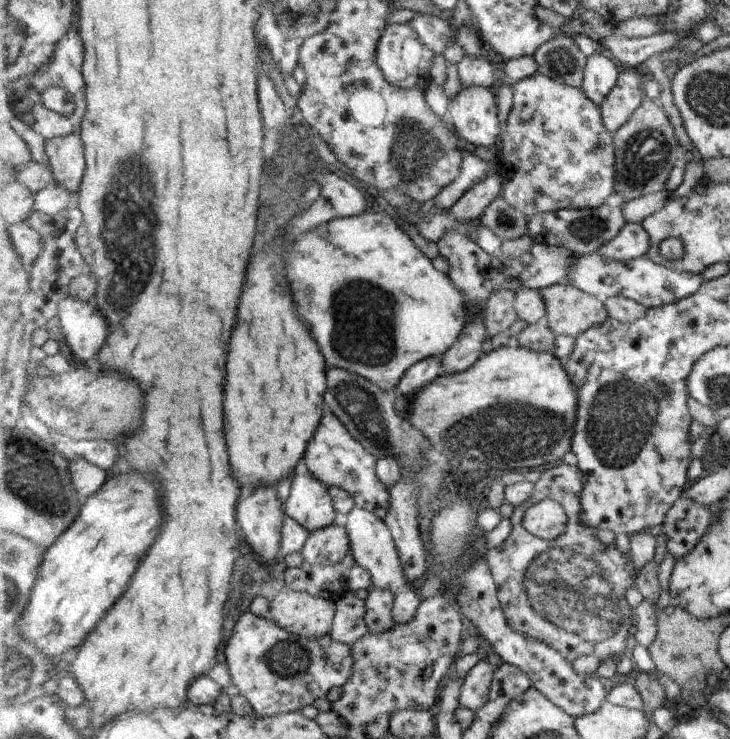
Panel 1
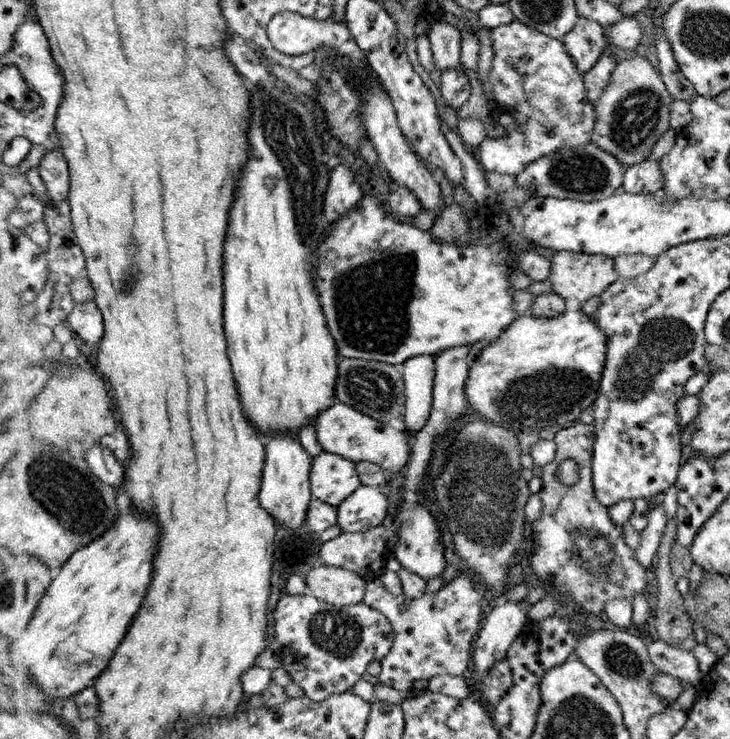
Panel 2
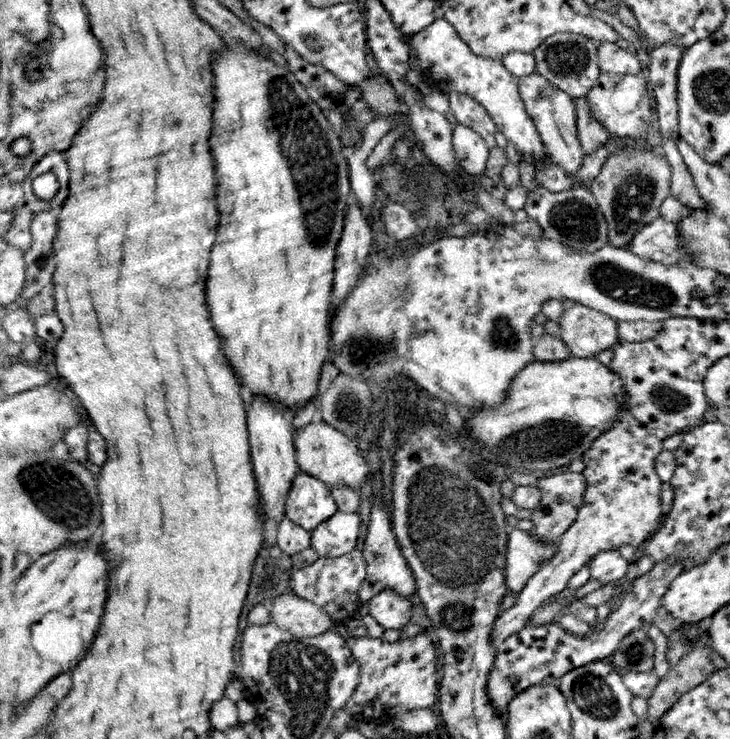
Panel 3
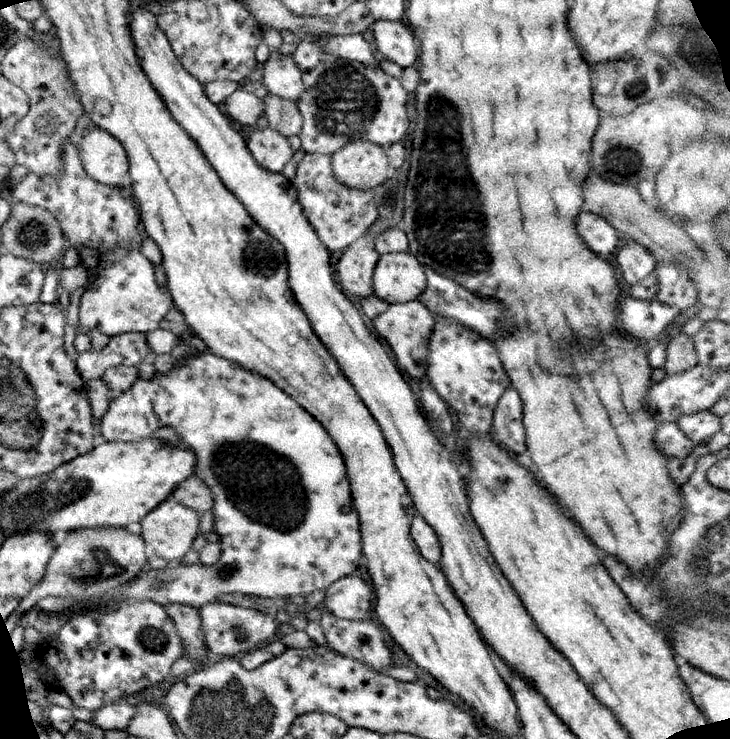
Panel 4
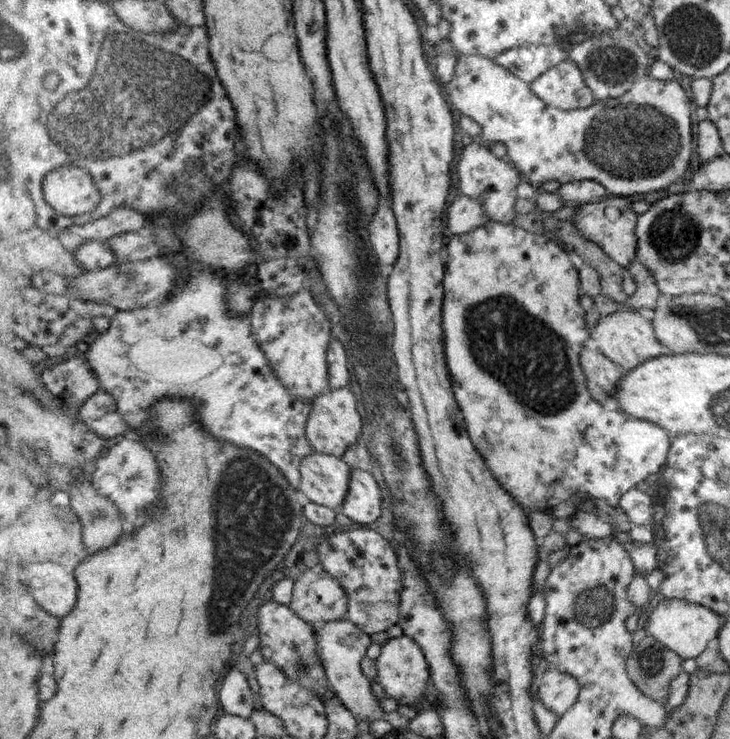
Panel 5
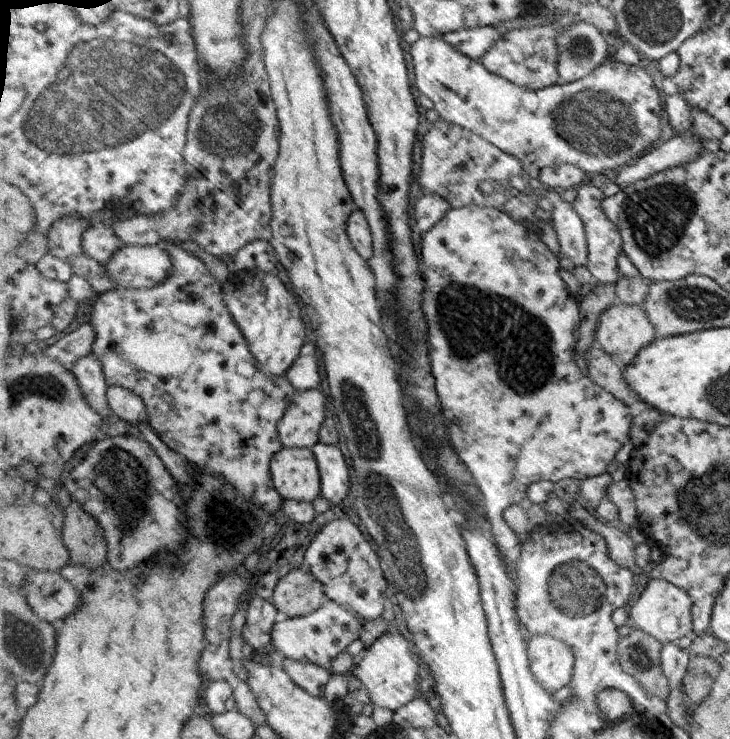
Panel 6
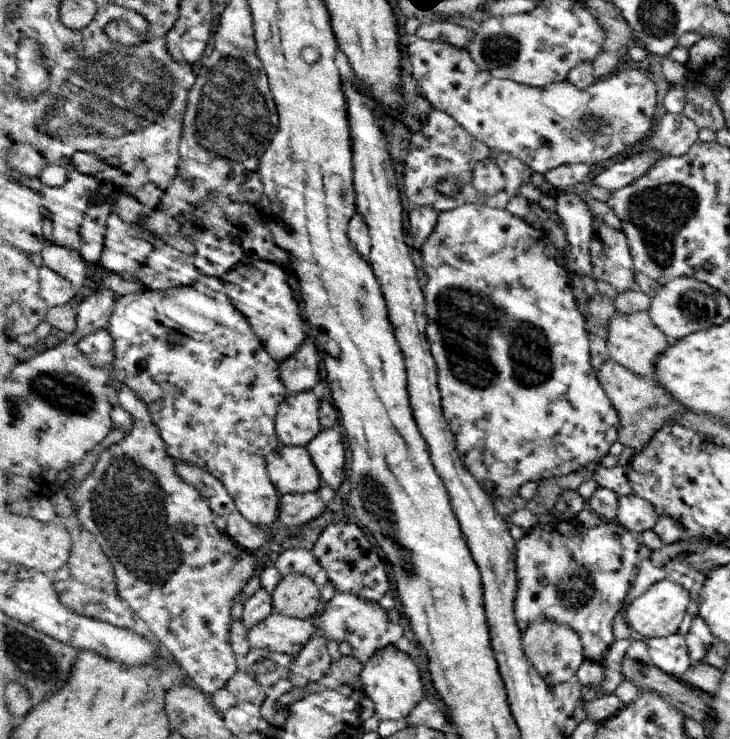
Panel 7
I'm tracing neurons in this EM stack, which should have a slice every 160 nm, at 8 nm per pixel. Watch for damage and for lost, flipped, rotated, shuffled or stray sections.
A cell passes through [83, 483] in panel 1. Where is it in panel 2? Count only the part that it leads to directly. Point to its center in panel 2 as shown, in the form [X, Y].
[104, 464]

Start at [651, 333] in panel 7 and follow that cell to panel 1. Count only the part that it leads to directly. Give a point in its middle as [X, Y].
[570, 311]

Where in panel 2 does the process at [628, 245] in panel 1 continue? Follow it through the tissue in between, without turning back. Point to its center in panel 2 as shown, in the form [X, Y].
[646, 178]

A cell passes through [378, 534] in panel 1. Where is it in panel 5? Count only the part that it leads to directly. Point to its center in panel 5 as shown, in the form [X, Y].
[403, 670]

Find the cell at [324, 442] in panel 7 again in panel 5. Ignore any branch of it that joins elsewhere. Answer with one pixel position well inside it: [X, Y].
[363, 507]

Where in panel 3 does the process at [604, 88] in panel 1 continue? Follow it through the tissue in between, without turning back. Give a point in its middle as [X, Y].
[592, 134]

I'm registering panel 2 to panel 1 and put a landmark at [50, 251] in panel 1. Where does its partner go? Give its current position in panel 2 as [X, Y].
[54, 243]

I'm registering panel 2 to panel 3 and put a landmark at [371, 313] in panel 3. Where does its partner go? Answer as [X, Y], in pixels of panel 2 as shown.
[364, 298]

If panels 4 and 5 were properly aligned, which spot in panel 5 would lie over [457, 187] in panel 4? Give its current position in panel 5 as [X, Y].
[235, 541]

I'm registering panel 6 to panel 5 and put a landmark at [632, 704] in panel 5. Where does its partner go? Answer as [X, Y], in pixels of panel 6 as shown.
[623, 688]

